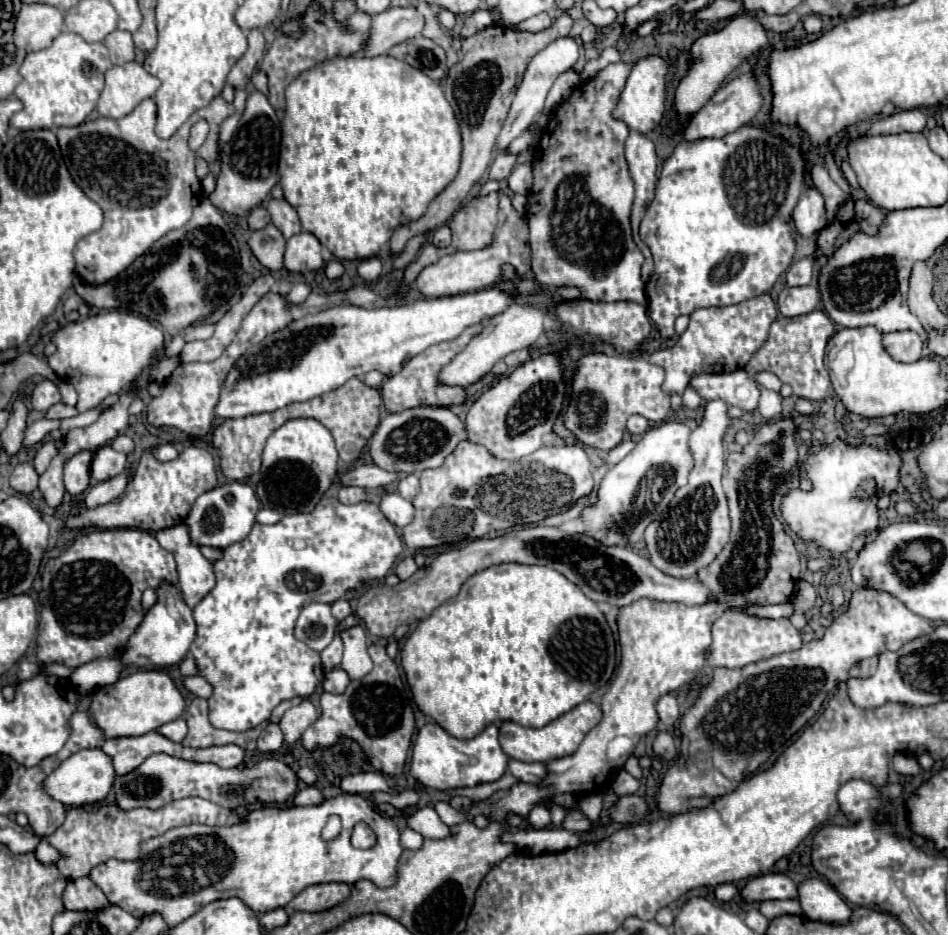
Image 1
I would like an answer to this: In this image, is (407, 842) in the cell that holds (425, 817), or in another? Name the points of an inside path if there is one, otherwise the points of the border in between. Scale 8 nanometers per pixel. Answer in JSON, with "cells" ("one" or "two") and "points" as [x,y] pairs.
{"cells":"two","points":[[408,827],[412,828],[412,830],[416,830],[416,832],[420,832],[420,834],[422,834],[422,836],[425,839]]}

